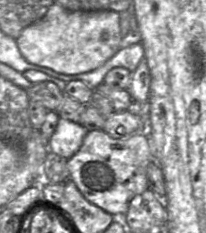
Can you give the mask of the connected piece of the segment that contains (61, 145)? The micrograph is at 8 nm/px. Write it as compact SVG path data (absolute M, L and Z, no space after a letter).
M60 118L48 141L48 150L69 159L80 149L87 133L88 130L81 124Z

